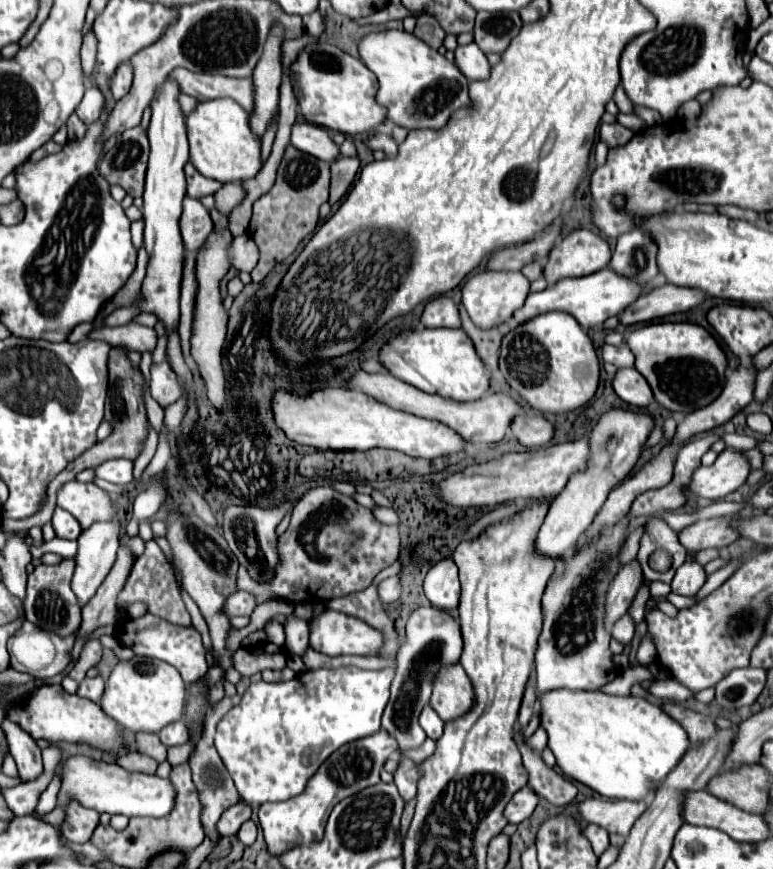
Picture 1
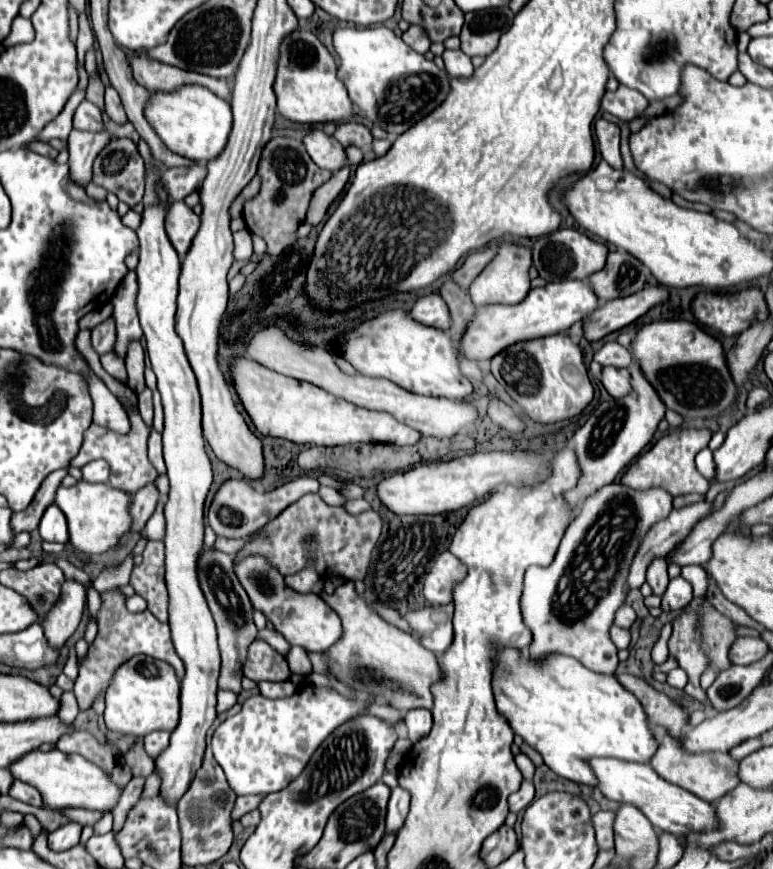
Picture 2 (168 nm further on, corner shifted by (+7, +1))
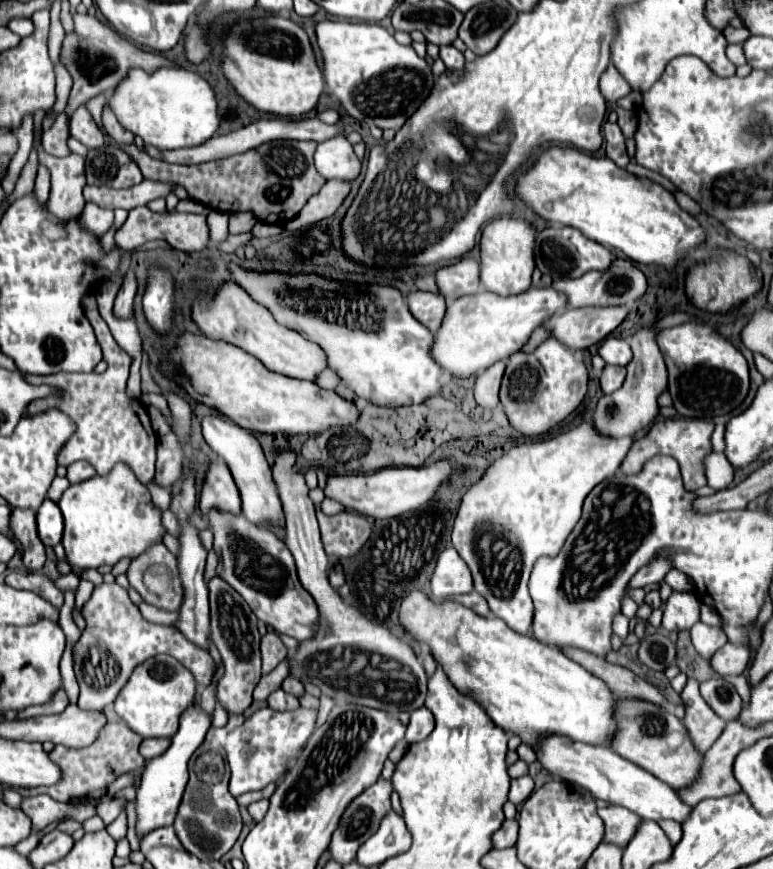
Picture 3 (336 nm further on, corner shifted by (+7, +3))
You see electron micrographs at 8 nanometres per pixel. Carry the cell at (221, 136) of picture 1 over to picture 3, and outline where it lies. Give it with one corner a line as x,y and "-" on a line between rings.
134,68
112,90
106,106
118,116
118,122
126,130
158,150
198,146
218,130
216,98
212,88
202,76
184,68
158,68
154,72

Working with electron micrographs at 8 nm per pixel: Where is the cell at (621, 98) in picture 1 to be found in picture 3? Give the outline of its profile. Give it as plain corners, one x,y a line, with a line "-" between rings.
610,64
610,66
604,70
602,78
600,78
600,92
602,92
602,96
604,96
610,104
614,104
614,102
618,102
620,98
628,96
628,94
632,92
632,88
630,88
630,84
622,78
622,74
618,74
616,66

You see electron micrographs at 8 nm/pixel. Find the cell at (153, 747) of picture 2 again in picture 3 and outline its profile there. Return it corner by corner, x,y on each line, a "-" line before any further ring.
146,738
140,744
140,754
144,756
144,760
152,760
154,756
164,754
168,746
170,746
170,738

